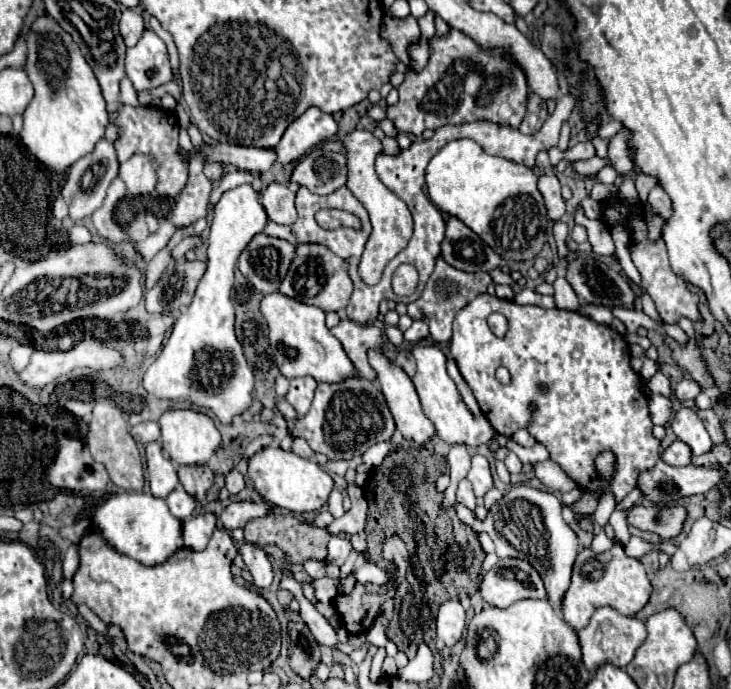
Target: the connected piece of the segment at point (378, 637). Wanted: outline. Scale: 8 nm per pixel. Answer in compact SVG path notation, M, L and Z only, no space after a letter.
M374 621L372 627L366 631L366 639L370 645L376 645L376 647L384 647L388 637L386 637L386 629L380 621Z

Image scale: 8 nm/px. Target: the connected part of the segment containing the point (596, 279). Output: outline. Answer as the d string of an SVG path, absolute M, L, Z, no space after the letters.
M576 255L568 259L566 279L580 301L624 309L630 309L634 303L634 291L628 279L596 255Z

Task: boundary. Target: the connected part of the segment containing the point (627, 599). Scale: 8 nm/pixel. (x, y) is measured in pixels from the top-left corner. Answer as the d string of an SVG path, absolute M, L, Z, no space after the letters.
M614 545L606 553L592 553L592 549L584 549L578 553L574 569L572 569L572 583L562 597L562 615L564 621L578 629L584 629L594 613L594 609L610 605L622 615L636 615L650 599L652 585L648 581L646 569L638 559L626 557L620 545Z

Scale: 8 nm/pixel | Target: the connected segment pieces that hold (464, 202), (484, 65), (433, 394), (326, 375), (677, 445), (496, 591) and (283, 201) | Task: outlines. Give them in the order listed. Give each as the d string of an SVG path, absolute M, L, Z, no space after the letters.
M456 139L444 145L426 169L428 195L434 205L458 217L504 261L512 263L534 259L546 243L550 219L536 181L538 177L530 167L488 155L472 139Z
M452 27L446 35L442 37L434 35L432 39L428 39L428 47L430 47L430 57L426 67L422 71L408 71L406 81L398 89L400 101L392 107L386 107L388 119L398 127L398 131L420 137L424 129L438 129L446 123L460 125L478 119L488 119L510 127L518 127L522 123L526 113L528 93L530 93L528 81L522 67L504 49L484 49L472 37Z
M420 345L420 347L414 347L412 353L414 353L416 365L418 365L418 371L416 371L412 381L414 381L414 387L418 391L424 415L434 423L438 437L442 437L450 445L466 445L472 449L476 449L482 443L488 443L494 437L495 431L486 417L474 417L466 409L466 405L464 405L464 401L456 389L456 383L446 373L444 353L436 345L426 345L426 347Z
M276 291L262 299L260 311L268 321L276 365L286 379L314 377L318 383L336 383L348 377L358 377L358 371L346 355L342 343L328 331L324 323L324 311L320 307L298 303Z
M674 441L670 447L666 447L660 455L660 459L668 465L690 465L692 455L688 445L684 445L682 441Z
M500 559L482 579L480 593L486 603L506 609L520 599L546 599L544 581L528 561Z
M270 183L264 195L264 211L268 213L268 219L280 225L292 225L296 221L296 209L294 209L294 193L290 187L280 183Z

